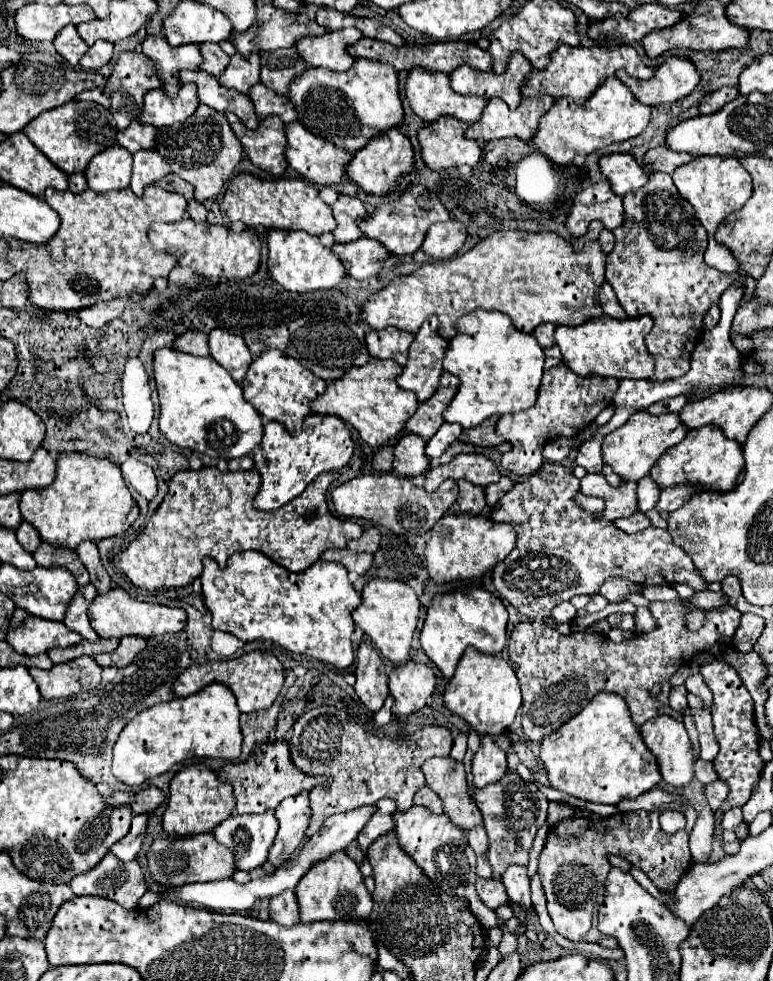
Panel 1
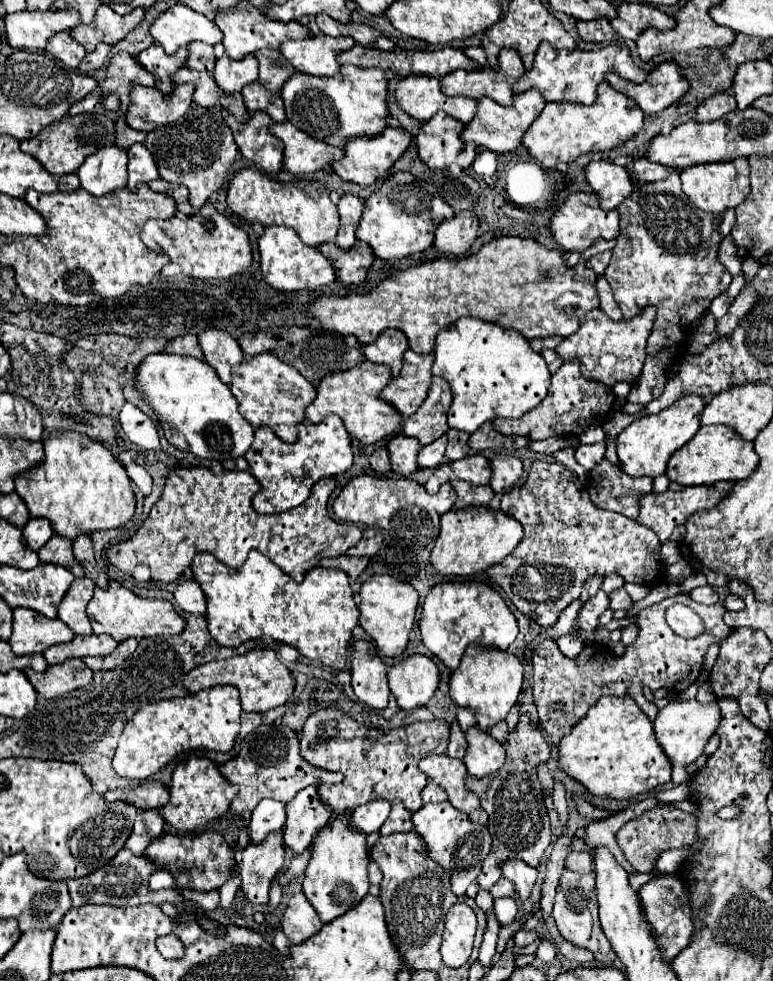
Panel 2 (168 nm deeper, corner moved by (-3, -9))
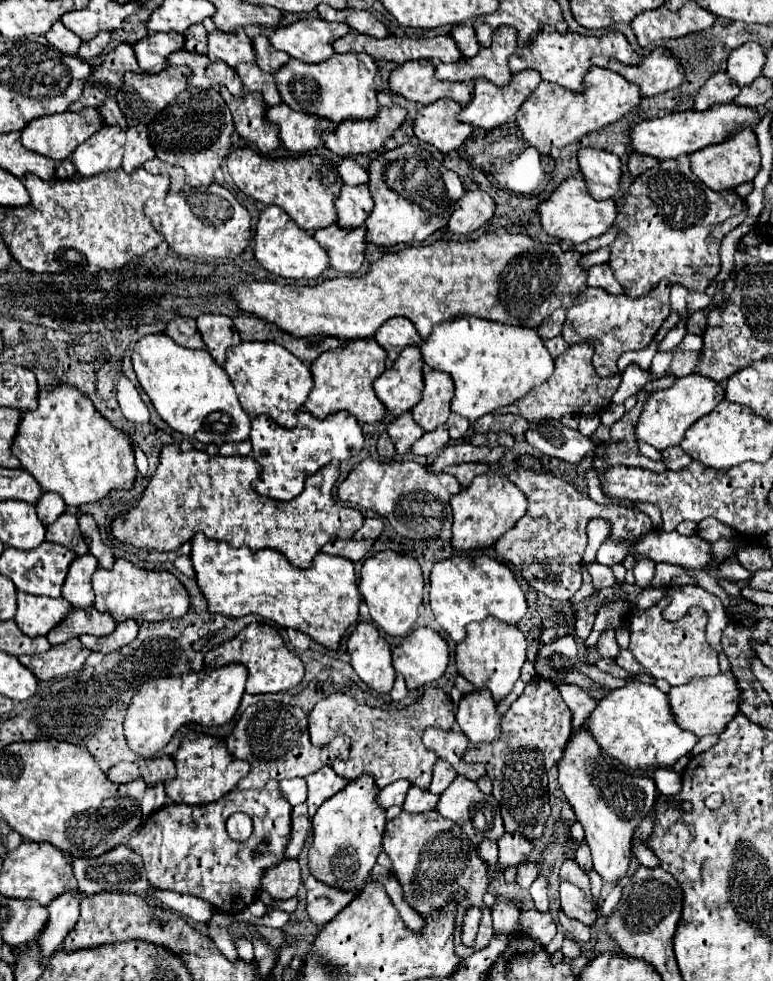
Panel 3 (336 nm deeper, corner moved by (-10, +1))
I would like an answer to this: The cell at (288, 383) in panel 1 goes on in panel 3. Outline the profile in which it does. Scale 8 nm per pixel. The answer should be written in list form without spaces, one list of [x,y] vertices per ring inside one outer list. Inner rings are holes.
[[[242,341],[230,353],[222,367],[230,377],[242,409],[250,415],[268,415],[282,427],[296,425],[296,411],[304,405],[312,391],[312,373],[306,363],[294,357],[282,345],[270,341]]]

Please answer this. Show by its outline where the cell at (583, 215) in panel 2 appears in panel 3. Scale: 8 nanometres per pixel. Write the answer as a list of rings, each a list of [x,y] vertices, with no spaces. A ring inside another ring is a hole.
[[[570,177],[560,183],[560,187],[538,205],[538,215],[540,215],[540,225],[542,229],[556,237],[556,239],[566,239],[572,243],[584,243],[592,237],[600,237],[610,229],[614,223],[614,213],[616,213],[616,203],[612,199],[606,201],[596,201],[590,197],[586,189],[586,181],[582,177]]]

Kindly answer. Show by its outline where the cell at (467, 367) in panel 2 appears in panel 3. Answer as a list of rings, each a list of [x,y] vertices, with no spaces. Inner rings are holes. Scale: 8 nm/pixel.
[[[456,317],[434,325],[420,349],[426,365],[452,377],[456,385],[452,411],[468,421],[514,403],[536,385],[548,381],[554,371],[554,359],[536,329],[494,325],[494,321],[478,321],[478,317]]]

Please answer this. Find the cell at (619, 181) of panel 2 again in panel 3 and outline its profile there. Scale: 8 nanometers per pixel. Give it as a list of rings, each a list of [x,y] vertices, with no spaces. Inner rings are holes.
[[[580,149],[578,163],[584,181],[588,183],[588,193],[594,199],[610,199],[620,189],[622,163],[614,153],[600,149]]]

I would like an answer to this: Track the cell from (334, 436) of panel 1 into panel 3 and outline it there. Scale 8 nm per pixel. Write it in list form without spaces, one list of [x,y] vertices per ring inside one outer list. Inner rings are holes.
[[[298,411],[298,425],[294,429],[280,427],[266,415],[254,417],[250,441],[254,445],[252,457],[262,467],[260,477],[252,481],[252,489],[270,499],[290,501],[302,493],[306,477],[314,475],[320,467],[356,455],[364,445],[364,435],[356,417],[348,411],[332,413],[326,419],[316,419],[306,411]]]

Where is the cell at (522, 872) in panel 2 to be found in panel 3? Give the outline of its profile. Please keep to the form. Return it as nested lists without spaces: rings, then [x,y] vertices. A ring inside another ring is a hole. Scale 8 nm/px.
[[[504,833],[498,839],[498,863],[502,869],[516,867],[528,861],[532,851],[532,841],[522,837],[522,833]]]

